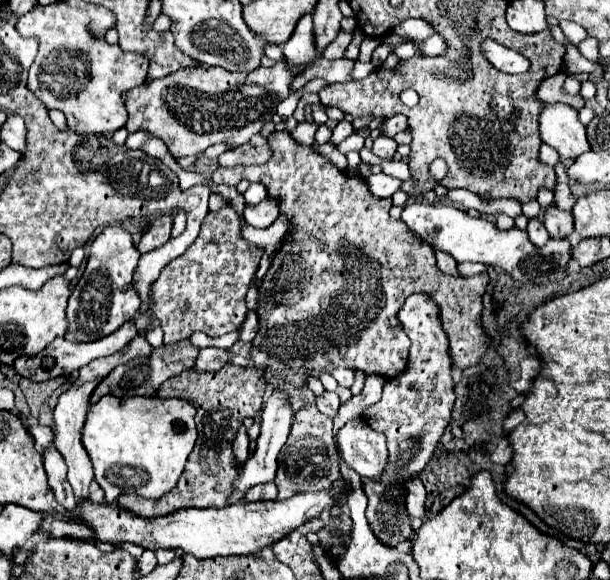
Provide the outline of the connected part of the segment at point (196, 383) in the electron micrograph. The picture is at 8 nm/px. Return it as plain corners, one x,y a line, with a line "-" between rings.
225,364
217,372
197,372
185,370
175,378
169,378
157,390
161,398
185,398
197,408
197,444
185,464
185,470
177,482
177,486
159,500
147,500
137,494
121,494
117,504
137,516
155,518
167,516
175,510
183,508
221,508
227,504
227,498
233,492
233,478
239,474
239,462
233,454
233,440
237,436
239,426
245,418
253,418
261,412
265,394
265,378
261,370
249,370
235,364

